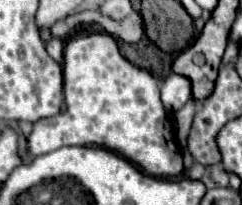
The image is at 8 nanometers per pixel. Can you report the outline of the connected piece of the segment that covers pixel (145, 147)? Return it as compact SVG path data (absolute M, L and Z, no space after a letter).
M75 29L65 41L63 49L63 94L67 109L55 117L47 117L35 123L33 133L27 139L29 151L33 155L45 155L65 145L97 145L115 151L127 161L139 165L145 173L153 177L177 177L183 171L181 151L175 139L173 121L165 113L159 99L159 79L151 69L141 69L131 65L121 53L117 39L107 31L95 29Z

